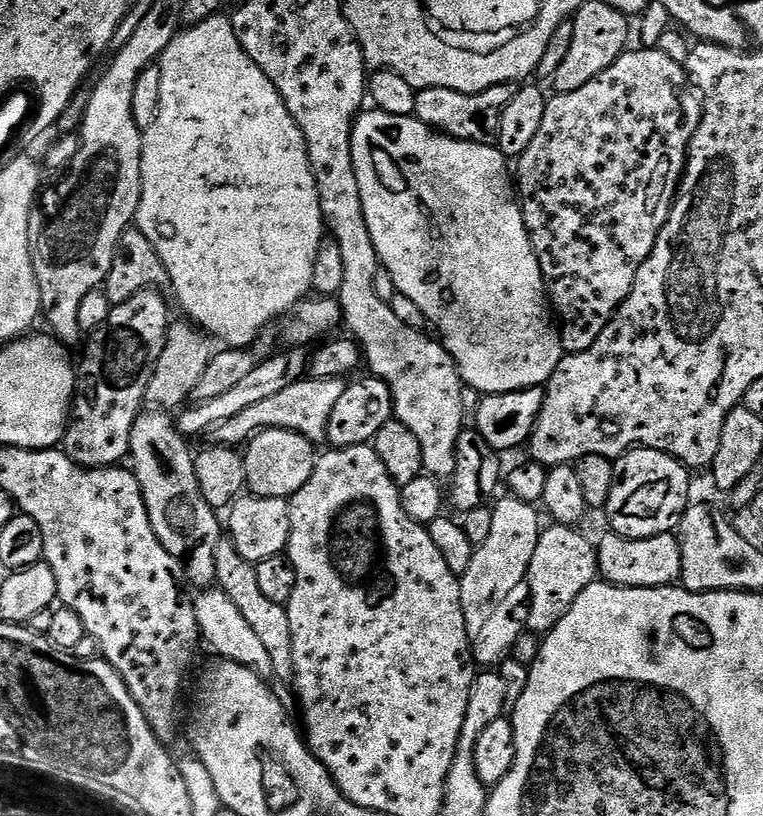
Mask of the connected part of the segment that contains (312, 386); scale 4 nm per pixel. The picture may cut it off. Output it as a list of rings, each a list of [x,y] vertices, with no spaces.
[[[296,378],[291,382],[293,384],[288,384],[277,392],[276,389],[269,391],[268,396],[262,398],[262,402],[246,406],[246,410],[234,414],[234,418],[226,418],[226,422],[214,429],[215,443],[240,446],[264,429],[277,428],[294,431],[315,446],[323,445],[328,439],[326,426],[330,422],[330,413],[334,411],[338,398],[342,398],[345,381],[340,378]]]

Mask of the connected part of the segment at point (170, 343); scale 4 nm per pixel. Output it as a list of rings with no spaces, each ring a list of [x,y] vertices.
[[[173,323],[169,327],[159,345],[159,348],[161,347],[160,357],[157,360],[155,357],[154,363],[147,373],[148,385],[144,391],[144,398],[153,409],[176,410],[187,405],[192,400],[192,391],[198,386],[198,378],[202,378],[202,374],[206,374],[206,366],[212,361],[213,341],[203,331],[197,330],[187,323],[184,324]]]

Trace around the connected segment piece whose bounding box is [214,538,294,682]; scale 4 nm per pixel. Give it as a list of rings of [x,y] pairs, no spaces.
[[[221,538],[218,546],[214,546],[214,570],[219,591],[224,592],[226,598],[230,598],[230,602],[234,602],[234,606],[238,606],[242,618],[246,618],[247,624],[254,630],[254,634],[262,641],[265,650],[270,654],[272,676],[275,679],[286,680],[286,682],[291,681],[294,642],[290,634],[287,607],[273,602],[271,598],[266,598],[266,594],[262,594],[262,590],[258,586],[256,565],[246,562],[246,558],[242,558],[242,554],[238,554],[231,538]]]

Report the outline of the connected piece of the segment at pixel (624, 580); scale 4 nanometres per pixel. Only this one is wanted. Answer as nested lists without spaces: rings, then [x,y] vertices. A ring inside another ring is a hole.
[[[663,532],[661,536],[625,540],[623,536],[607,534],[596,544],[596,561],[600,567],[599,575],[609,584],[617,584],[623,588],[666,588],[675,585],[680,579],[682,570],[682,554],[680,541],[672,532]]]

